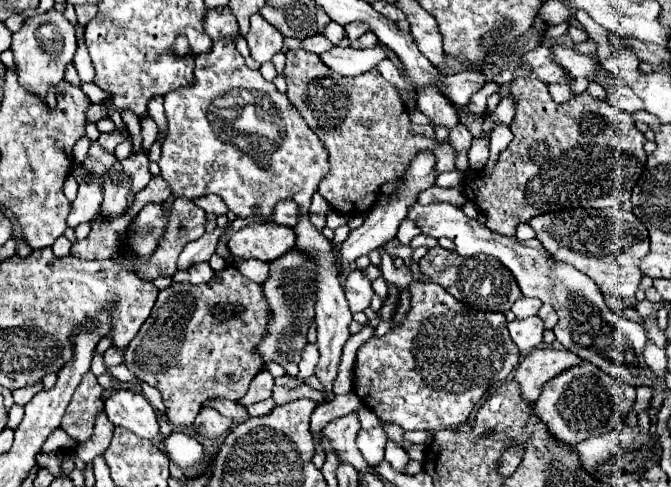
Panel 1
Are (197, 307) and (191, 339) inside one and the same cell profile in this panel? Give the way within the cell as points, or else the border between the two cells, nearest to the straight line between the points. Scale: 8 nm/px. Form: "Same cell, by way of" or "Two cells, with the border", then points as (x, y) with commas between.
Same cell, by way of (194, 321), (188, 334)

